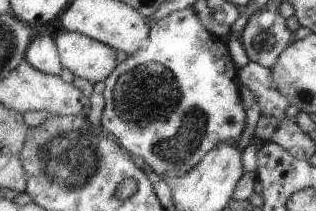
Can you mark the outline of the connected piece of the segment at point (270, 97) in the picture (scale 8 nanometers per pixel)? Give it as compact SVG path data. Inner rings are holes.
M251 61L239 70L239 81L257 97L261 115L278 118L281 123L291 103L288 96L276 87L272 72L272 68Z

